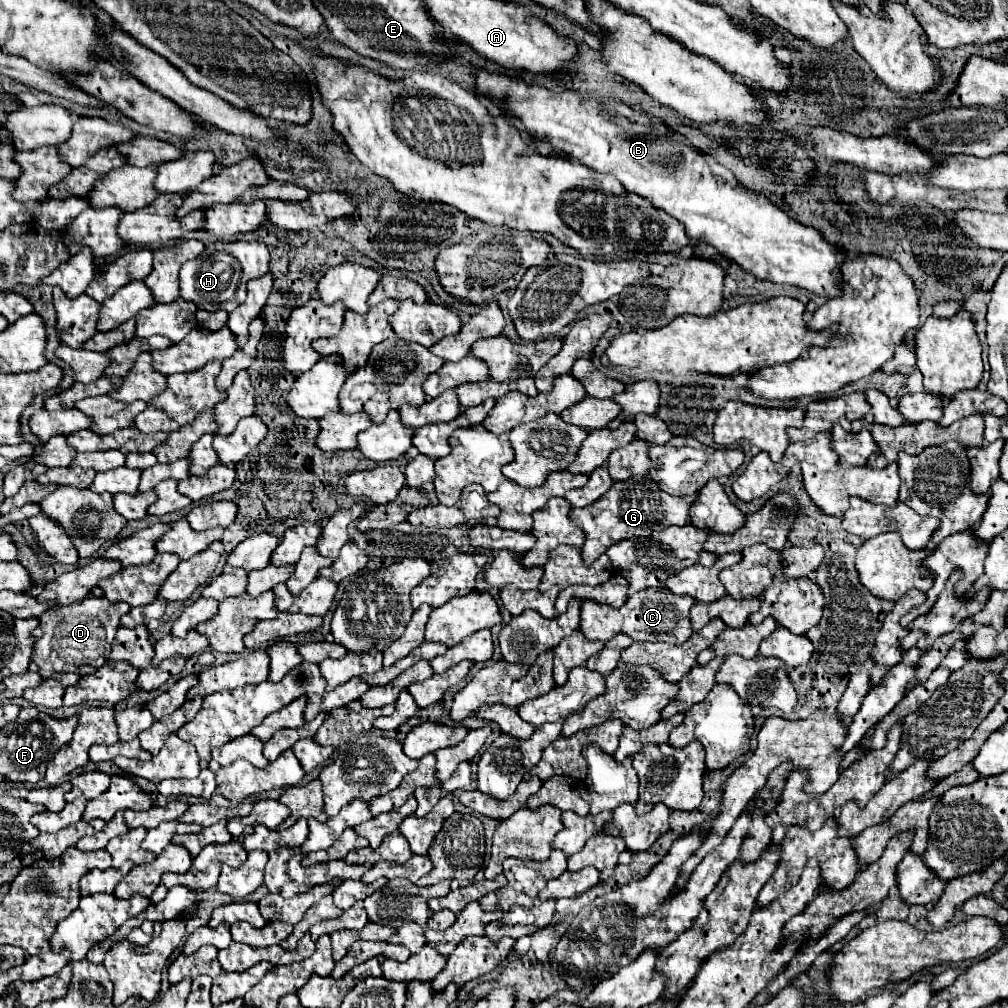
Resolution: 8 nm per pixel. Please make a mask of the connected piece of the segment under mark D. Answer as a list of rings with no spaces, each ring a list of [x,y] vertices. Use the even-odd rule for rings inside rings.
[[[87,596],[69,606],[53,606],[41,614],[39,626],[33,630],[35,650],[29,672],[49,678],[55,672],[75,672],[79,676],[93,674],[109,660],[111,642],[119,628],[119,618],[129,612],[127,602],[109,602],[105,596]]]

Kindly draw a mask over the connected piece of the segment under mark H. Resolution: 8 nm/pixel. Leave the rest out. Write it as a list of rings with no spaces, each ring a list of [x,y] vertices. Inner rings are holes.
[[[213,242],[195,260],[181,266],[181,298],[191,300],[201,310],[233,312],[247,296],[247,282],[269,272],[269,248],[265,242]]]

